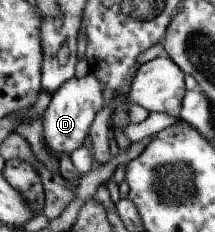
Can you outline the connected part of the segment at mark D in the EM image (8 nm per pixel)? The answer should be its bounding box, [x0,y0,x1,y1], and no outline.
[44,73,106,159]

